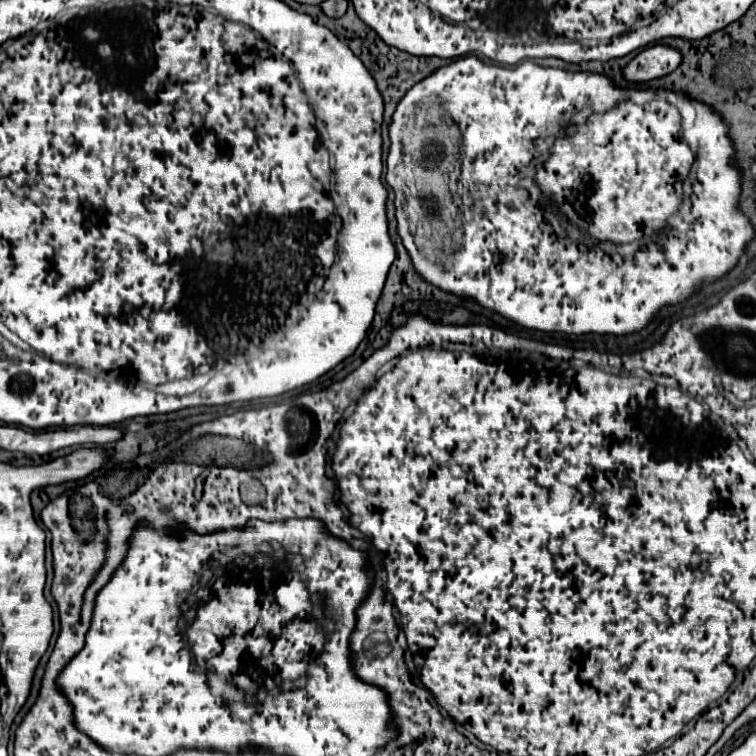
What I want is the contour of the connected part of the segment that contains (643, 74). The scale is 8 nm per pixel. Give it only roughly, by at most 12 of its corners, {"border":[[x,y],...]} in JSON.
{"border":[[671,45],[643,49],[625,69],[629,81],[651,81],[679,67]]}

